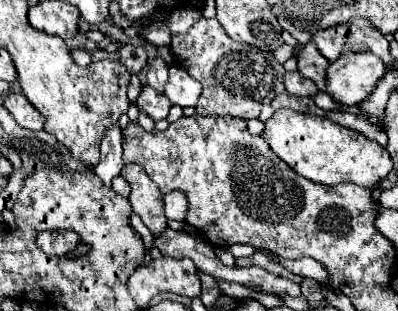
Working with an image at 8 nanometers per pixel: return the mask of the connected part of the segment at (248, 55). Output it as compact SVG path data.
M200 19L188 33L172 35L170 49L178 55L180 65L204 85L196 105L198 115L232 115L244 121L256 119L264 103L270 103L276 97L276 91L284 91L284 67L274 59L274 55L232 41L216 19Z

